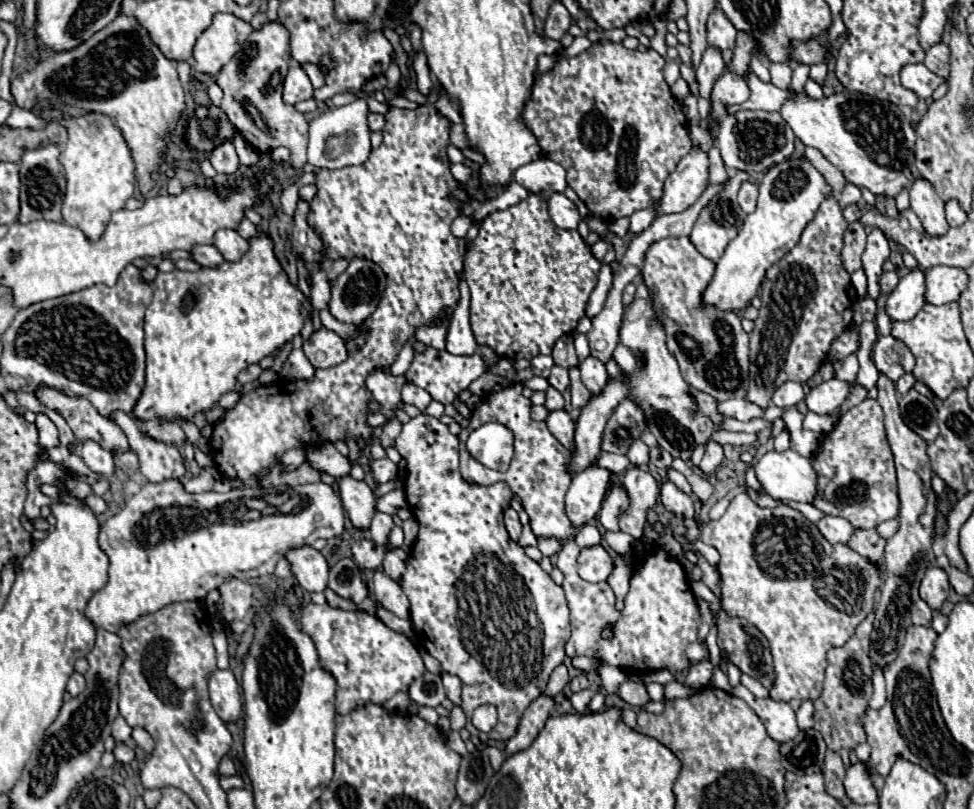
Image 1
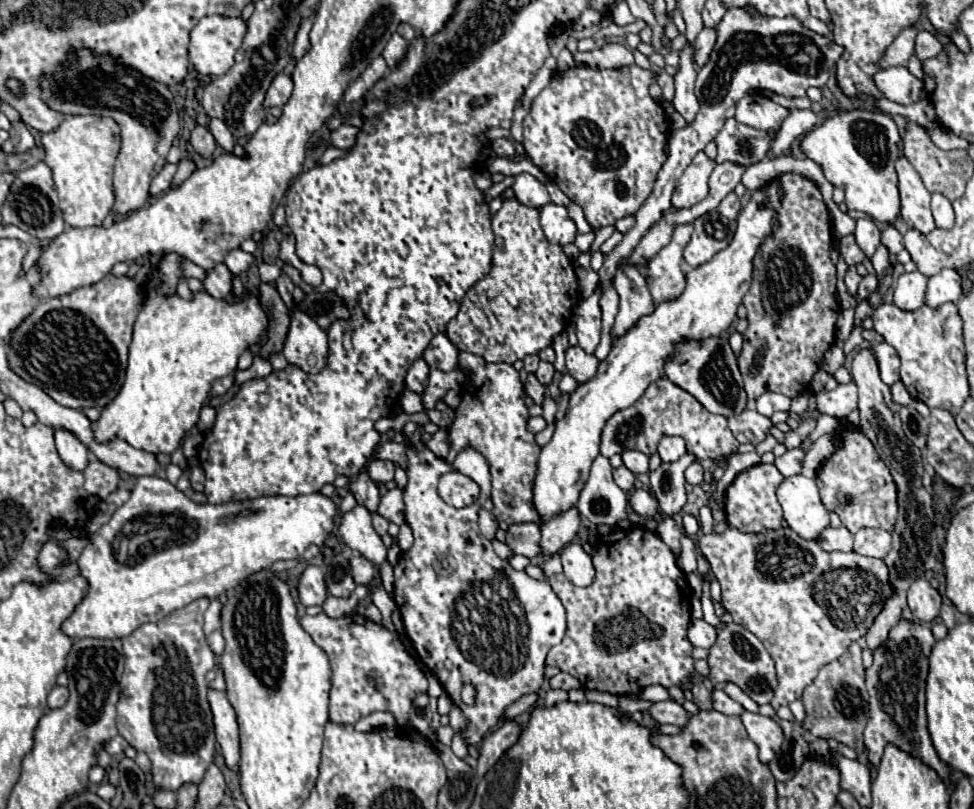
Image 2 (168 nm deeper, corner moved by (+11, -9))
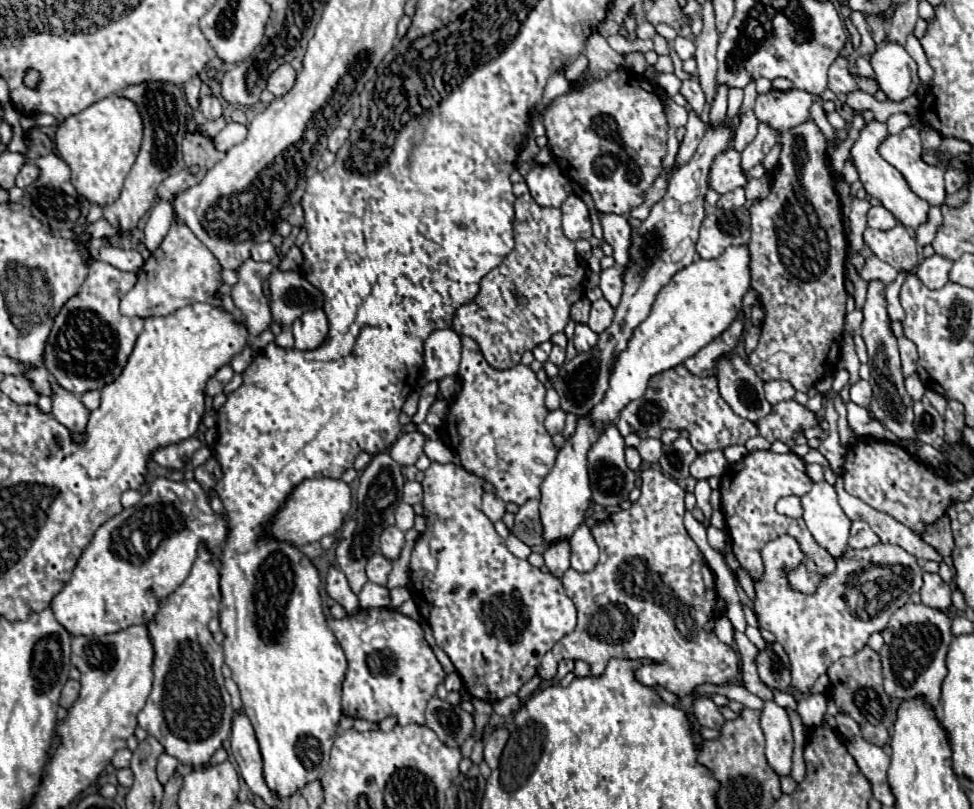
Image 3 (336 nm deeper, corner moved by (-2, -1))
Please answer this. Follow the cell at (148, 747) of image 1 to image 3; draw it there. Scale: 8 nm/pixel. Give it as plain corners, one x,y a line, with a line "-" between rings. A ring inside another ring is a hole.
163,753
159,757
159,761
157,761
157,777
159,777
161,785
167,783
167,779
173,775
173,771
175,771
177,765
179,765
179,761
175,761
175,757
171,757
167,753

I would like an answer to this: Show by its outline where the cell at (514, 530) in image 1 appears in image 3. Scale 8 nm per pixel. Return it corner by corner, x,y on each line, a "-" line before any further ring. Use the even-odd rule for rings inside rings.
485,493
483,495
483,513
491,519
491,521
499,521
505,513
505,501
499,499
495,493

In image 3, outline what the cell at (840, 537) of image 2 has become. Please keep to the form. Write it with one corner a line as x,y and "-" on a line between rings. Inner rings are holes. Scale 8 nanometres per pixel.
853,521
851,537
849,537
851,549
865,549
865,547
871,547
877,543
879,543
879,537
873,533
873,529
865,521

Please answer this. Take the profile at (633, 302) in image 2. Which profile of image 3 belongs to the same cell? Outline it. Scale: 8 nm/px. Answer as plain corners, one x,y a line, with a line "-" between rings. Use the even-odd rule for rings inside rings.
597,213
603,227
603,239
613,247
613,257
619,267
629,263
629,245
631,245
631,227
623,215
615,213

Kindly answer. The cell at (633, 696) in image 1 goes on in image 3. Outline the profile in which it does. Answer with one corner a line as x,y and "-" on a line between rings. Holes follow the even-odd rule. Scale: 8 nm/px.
699,697
693,701
693,713
697,717
697,723
709,729
721,729
725,723
719,707
709,697

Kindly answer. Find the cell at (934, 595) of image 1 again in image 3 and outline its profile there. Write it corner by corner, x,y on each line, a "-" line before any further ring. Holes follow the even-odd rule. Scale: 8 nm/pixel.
923,573
921,603
941,611
947,611
947,607
951,605
951,589
937,573

